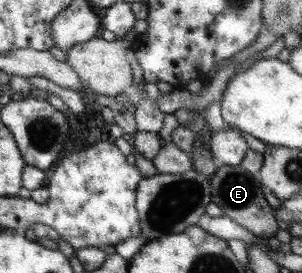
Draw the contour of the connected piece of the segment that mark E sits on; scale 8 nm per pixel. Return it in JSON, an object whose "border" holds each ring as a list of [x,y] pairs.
{"border":[[[223,165],[217,167],[213,176],[209,177],[211,202],[221,209],[222,215],[249,231],[253,236],[268,239],[278,231],[274,211],[266,203],[263,188],[256,174],[245,172],[240,165]]]}

